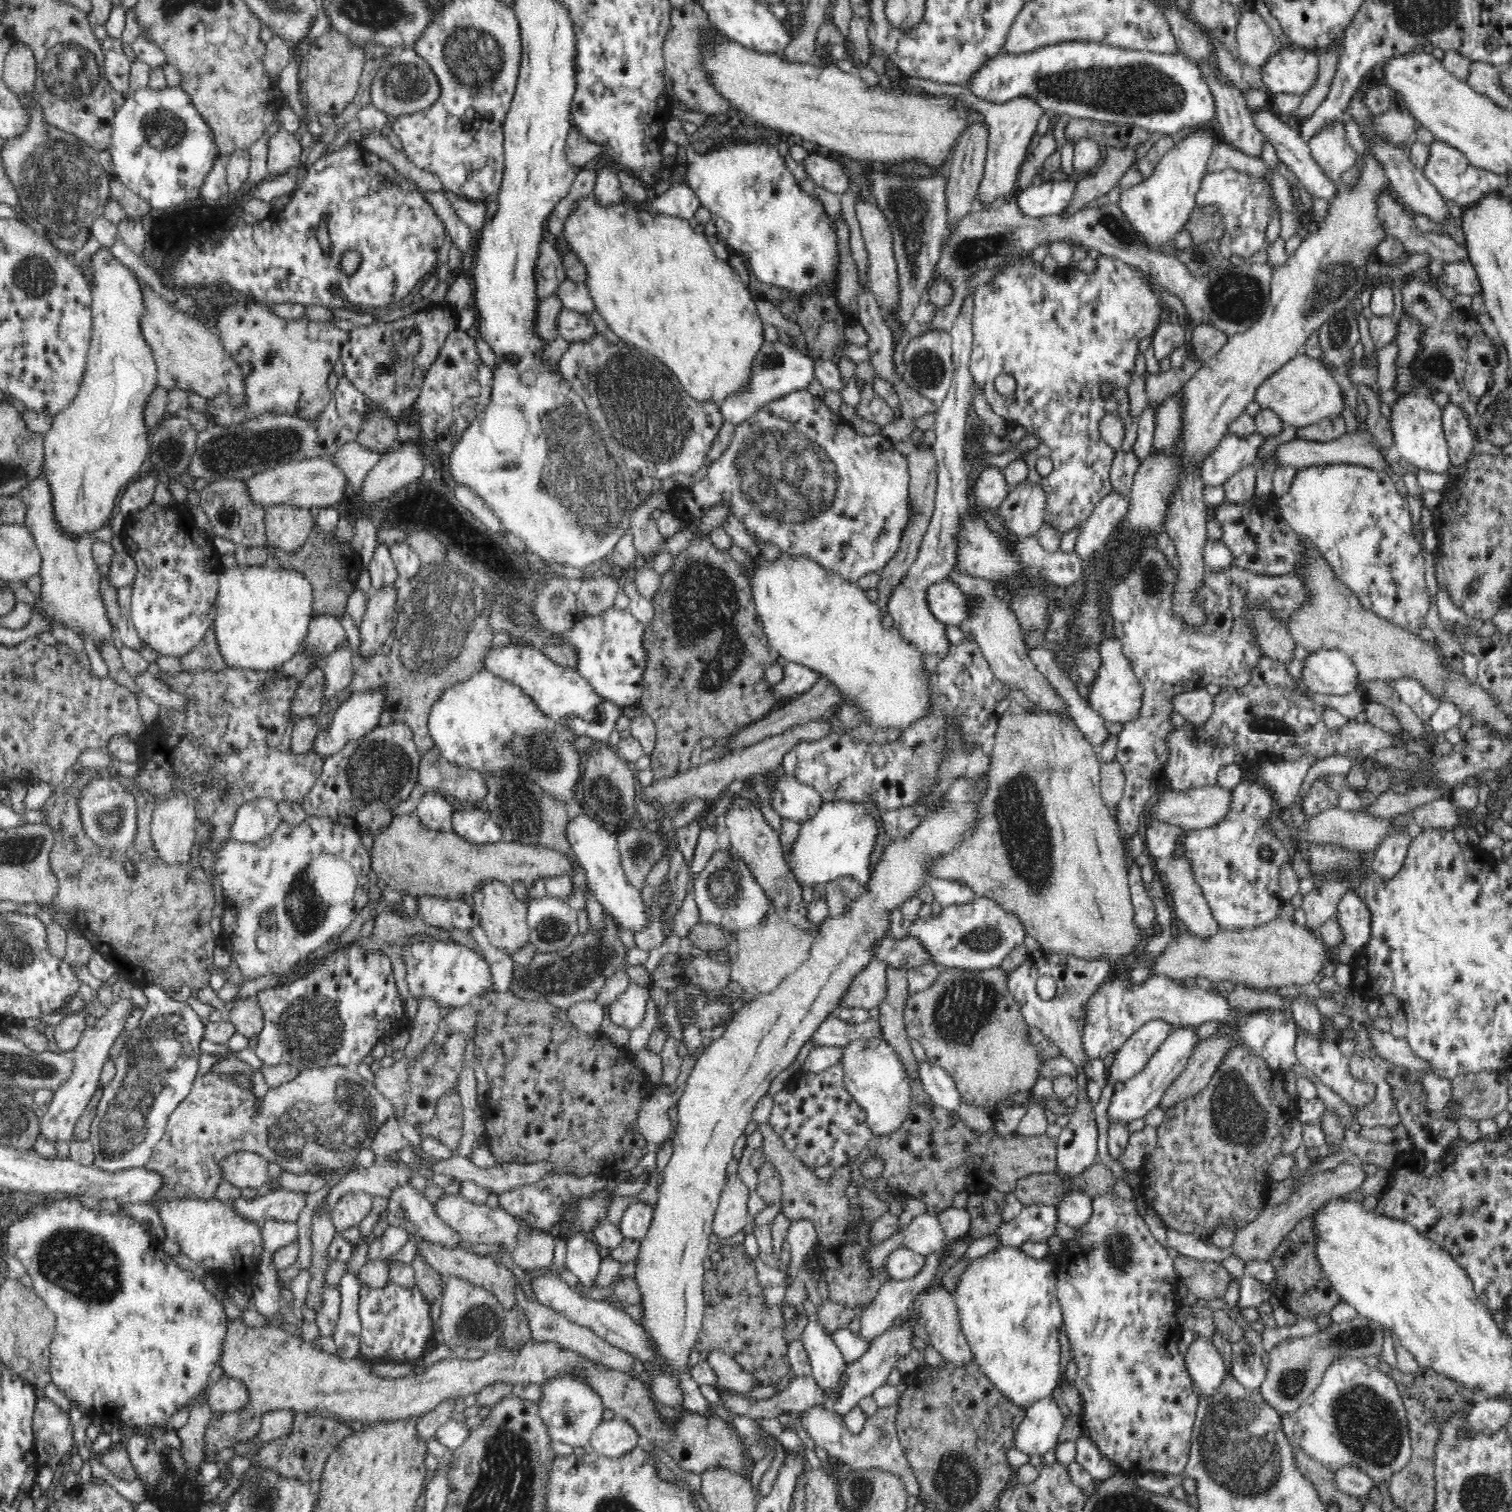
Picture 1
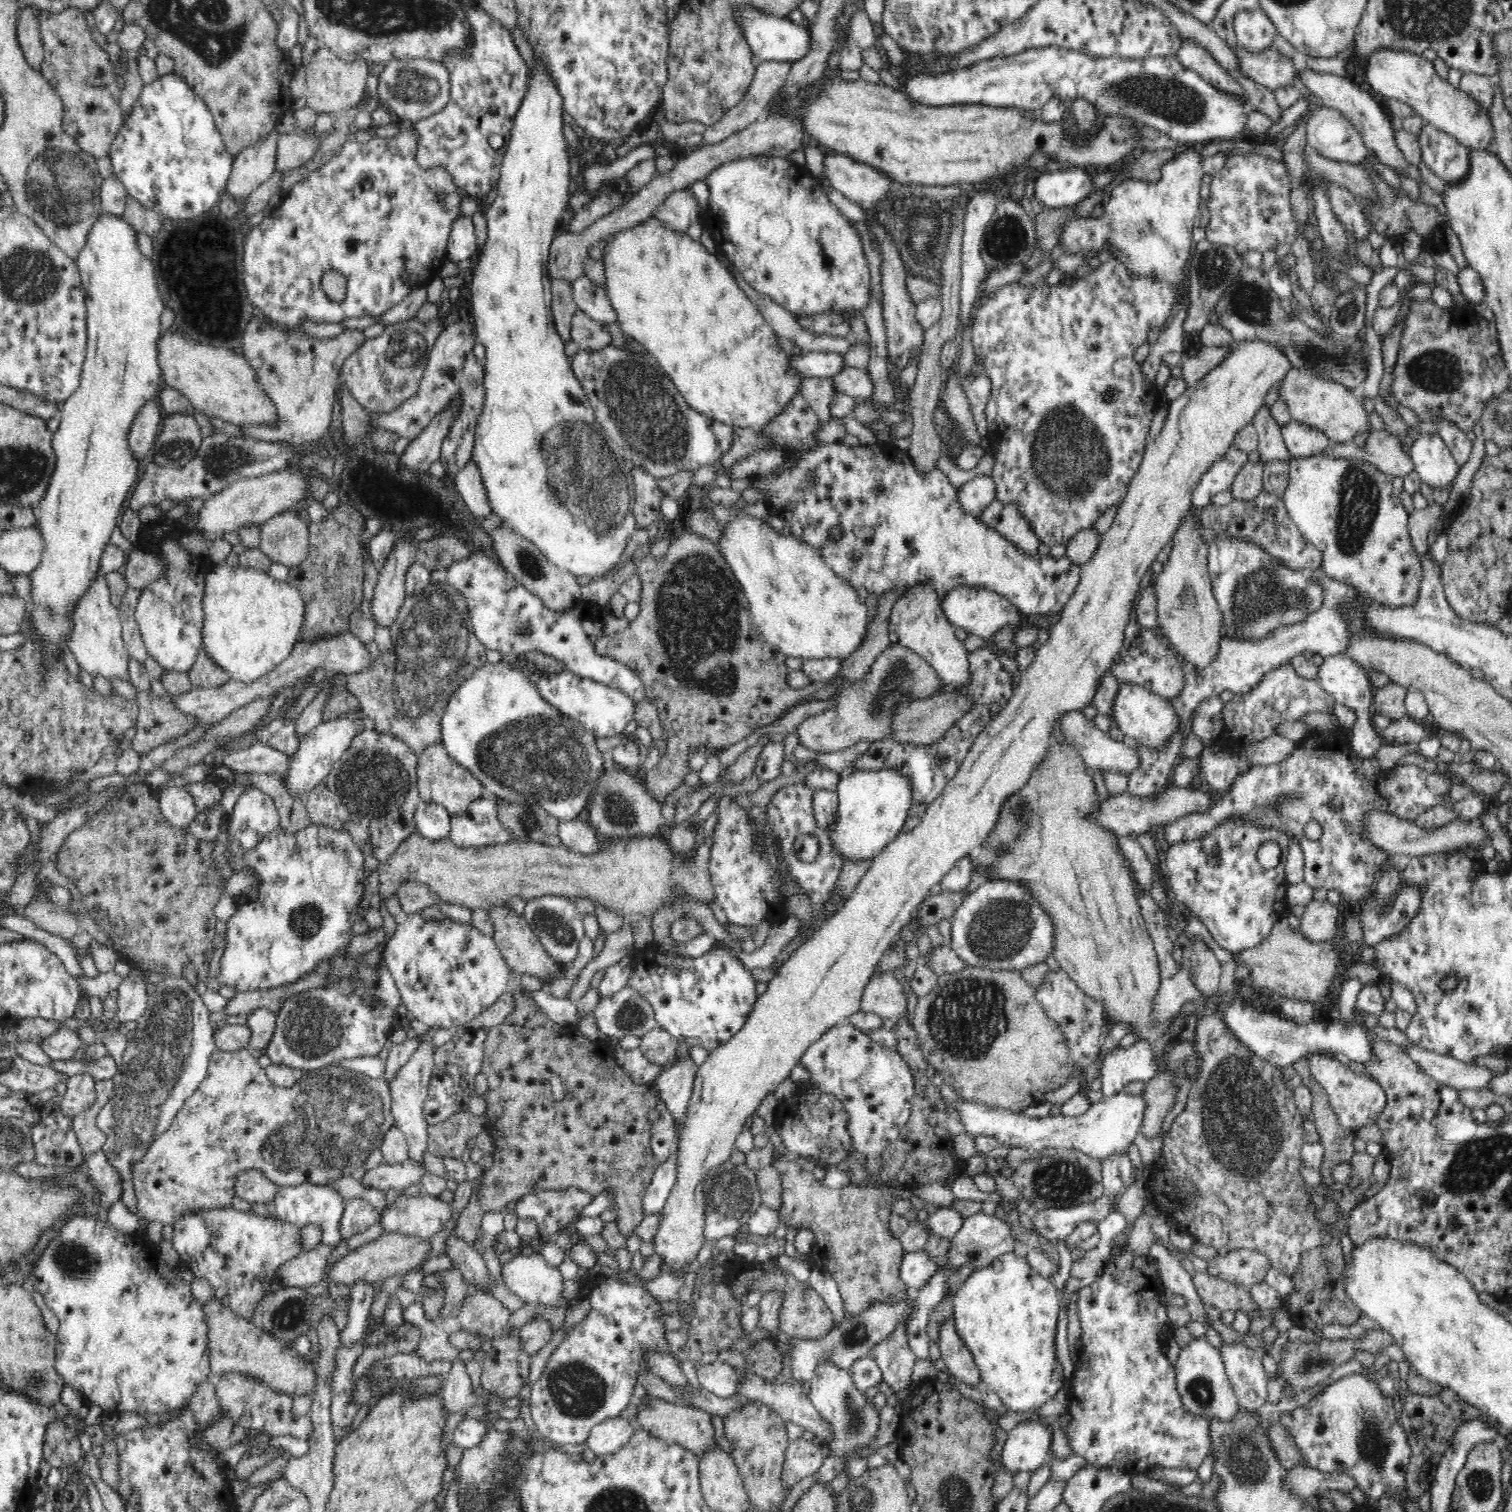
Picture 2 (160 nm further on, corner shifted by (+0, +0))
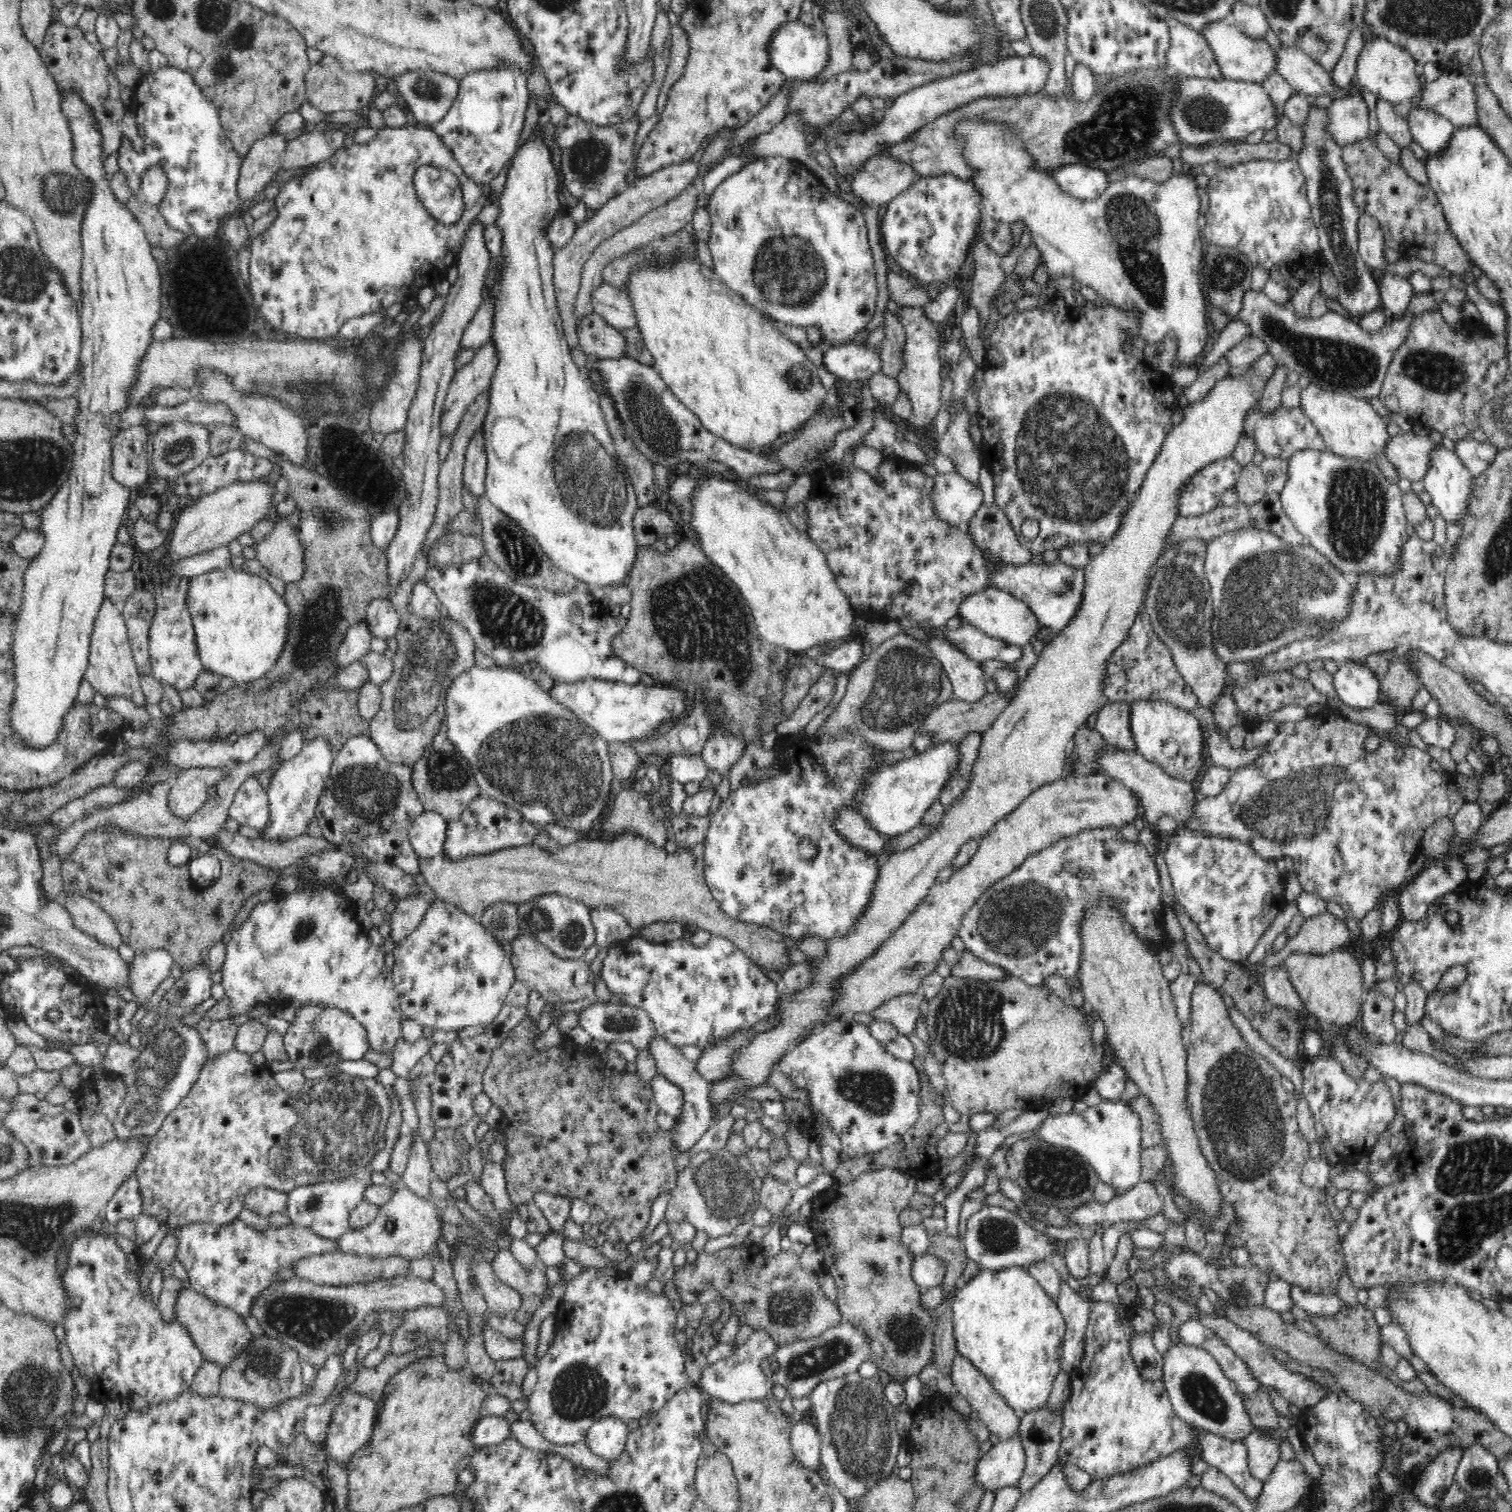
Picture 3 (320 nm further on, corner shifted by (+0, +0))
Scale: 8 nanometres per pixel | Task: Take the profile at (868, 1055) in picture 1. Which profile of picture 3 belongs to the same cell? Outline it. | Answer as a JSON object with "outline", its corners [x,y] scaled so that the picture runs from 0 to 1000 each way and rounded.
{"outline":[[[562,673],[552,675],[533,685],[524,696],[519,698],[515,707],[526,720],[534,724],[537,737],[544,737],[547,739],[550,747],[556,753],[557,765],[562,767],[583,763],[585,760],[593,757],[607,739],[608,714],[606,706],[587,696],[585,690],[577,685],[573,678]]]}

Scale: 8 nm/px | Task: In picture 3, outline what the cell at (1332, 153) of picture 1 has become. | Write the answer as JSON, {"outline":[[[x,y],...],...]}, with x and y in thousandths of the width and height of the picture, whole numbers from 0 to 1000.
{"outline":[[[894,60],[894,63],[883,66],[877,72],[880,76],[880,82],[878,82],[877,87],[886,97],[905,90],[905,69],[903,69],[899,60]]]}

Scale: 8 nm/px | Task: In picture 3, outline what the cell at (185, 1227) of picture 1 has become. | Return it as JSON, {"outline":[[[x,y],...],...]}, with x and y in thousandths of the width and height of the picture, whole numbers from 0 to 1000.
{"outline":[[[157,806],[155,809],[149,811],[129,809],[122,812],[116,812],[114,815],[118,818],[117,833],[124,841],[125,846],[123,850],[137,857],[139,860],[153,866],[161,872],[165,870],[169,858],[172,854],[179,852],[179,849],[183,847],[183,843],[187,839],[189,839],[194,834],[205,830],[213,830],[224,827],[224,822],[222,820],[213,819],[202,812],[194,810],[185,812],[179,811],[177,814],[173,815],[173,814],[163,811],[161,808]]]}

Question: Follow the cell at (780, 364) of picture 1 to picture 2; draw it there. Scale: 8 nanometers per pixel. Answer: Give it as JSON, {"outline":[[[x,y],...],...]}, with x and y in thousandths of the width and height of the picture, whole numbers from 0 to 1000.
{"outline":[[[534,232],[521,237],[522,245],[526,245],[530,251],[536,249],[550,250],[558,243],[558,235],[549,232]]]}

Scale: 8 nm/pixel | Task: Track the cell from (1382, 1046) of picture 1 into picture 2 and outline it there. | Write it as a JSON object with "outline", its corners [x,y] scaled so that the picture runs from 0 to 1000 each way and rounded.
{"outline":[[[935,691],[929,696],[950,716],[964,721],[983,720],[988,712],[993,710],[976,703],[970,704],[960,698],[954,698],[938,691]]]}

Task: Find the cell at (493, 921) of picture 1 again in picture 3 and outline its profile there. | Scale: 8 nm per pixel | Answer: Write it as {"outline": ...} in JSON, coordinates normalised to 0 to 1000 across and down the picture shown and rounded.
{"outline":[[[346,617],[338,625],[337,635],[341,648],[347,650],[350,655],[354,655],[362,663],[381,663],[393,659],[393,644],[386,633],[381,635],[371,634],[360,624]]]}

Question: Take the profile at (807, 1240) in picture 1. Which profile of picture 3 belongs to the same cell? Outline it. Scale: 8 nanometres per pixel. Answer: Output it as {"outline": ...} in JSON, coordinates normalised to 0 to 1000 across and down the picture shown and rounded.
{"outline":[[[501,878],[485,896],[476,899],[470,903],[466,903],[461,915],[463,915],[464,918],[467,919],[471,925],[483,929],[498,926],[505,927],[509,924],[510,918],[512,915],[509,912],[508,905],[505,901],[510,901],[514,892],[515,889],[509,882],[505,878]]]}

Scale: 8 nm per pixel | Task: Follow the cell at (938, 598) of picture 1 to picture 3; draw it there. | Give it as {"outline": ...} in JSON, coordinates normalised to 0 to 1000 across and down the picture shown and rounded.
{"outline":[[[656,388],[639,394],[634,401],[633,407],[638,413],[647,415],[651,420],[675,428],[684,422],[688,415],[685,407],[683,406],[679,399],[671,395],[669,392]]]}

